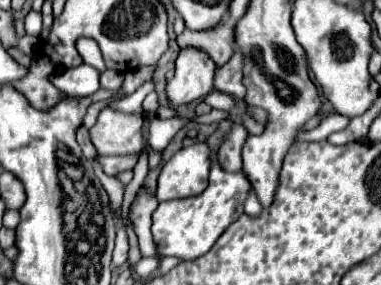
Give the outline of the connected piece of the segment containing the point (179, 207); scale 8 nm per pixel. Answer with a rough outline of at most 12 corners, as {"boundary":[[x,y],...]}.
{"boundary":[[233,125],[207,137],[209,187],[163,201],[153,237],[163,257],[205,255],[243,215],[253,191],[217,151]]}

